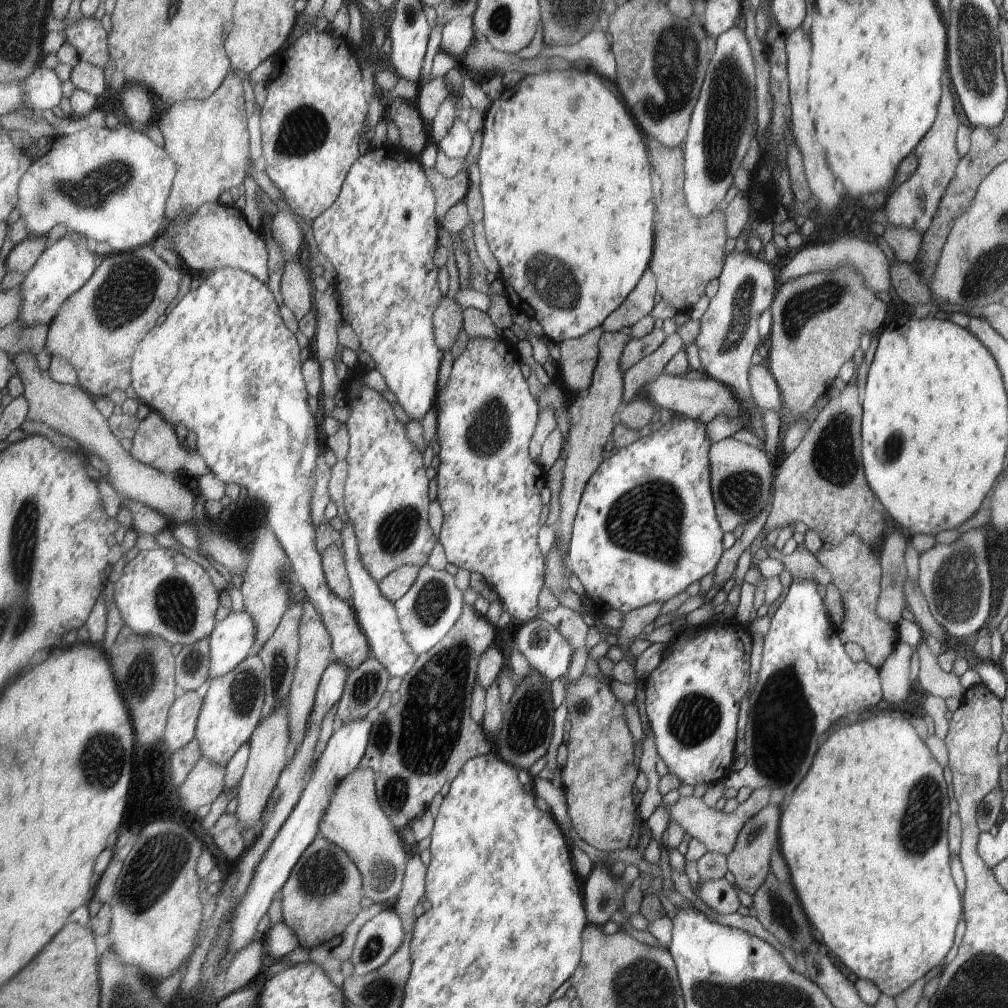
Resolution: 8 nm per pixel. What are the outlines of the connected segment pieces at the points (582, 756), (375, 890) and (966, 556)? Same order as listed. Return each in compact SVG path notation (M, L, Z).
M582 673L572 681L566 677L562 679L566 688L564 694L566 716L571 727L566 744L566 762L559 771L571 826L589 846L601 852L613 852L625 848L633 832L635 804L631 798L631 790L633 790L633 780L637 776L637 768L633 764L632 733L629 732L628 723L624 719L624 708L621 708L621 704L611 694L609 686L603 682L603 679L586 673Z
M359 766L342 780L330 804L320 830L352 857L364 876L364 896L375 903L397 899L404 887L404 876L410 858L407 858L401 830L393 824L378 799L376 772Z
M981 525L961 533L949 544L935 543L918 556L919 588L927 601L931 616L944 628L948 639L973 636L987 622L987 616L991 612L990 560L987 560L985 554L985 538L985 525Z

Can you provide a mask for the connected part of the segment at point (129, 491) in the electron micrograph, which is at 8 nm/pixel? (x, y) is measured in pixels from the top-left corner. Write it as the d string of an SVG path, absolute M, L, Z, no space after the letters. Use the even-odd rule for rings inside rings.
M30 351L17 353L12 358L15 364L18 364L18 373L25 386L23 394L30 404L29 419L51 425L65 436L79 442L85 453L93 452L101 456L109 466L109 482L121 492L121 495L125 499L135 499L160 510L171 522L171 528L193 520L195 497L191 490L179 483L175 476L133 458L131 451L127 452L122 448L109 426L108 417L97 408L95 397L91 393L83 386L57 382L49 368L39 369L35 355Z

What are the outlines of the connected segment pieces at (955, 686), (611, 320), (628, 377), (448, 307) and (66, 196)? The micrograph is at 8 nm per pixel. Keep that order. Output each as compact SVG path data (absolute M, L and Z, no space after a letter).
M925 640L916 648L919 659L919 669L916 681L919 686L929 695L935 695L945 699L953 696L955 699L961 697L964 688L960 685L956 674L951 671L945 672L936 661L937 655L933 655L925 645Z
M646 268L639 277L633 290L625 297L625 300L603 320L600 327L605 331L616 331L621 327L630 327L637 320L649 315L653 308L653 298L656 293L655 275Z
M677 332L665 337L665 340L651 354L633 363L624 370L624 401L625 405L639 392L642 385L652 381L673 355L684 347L684 341Z
M445 297L434 314L434 327L436 328L436 341L443 350L451 350L455 340L464 330L466 318L461 304Z
M127 124L119 125L114 128L107 127L88 127L81 129L70 135L61 135L54 138L51 150L37 159L32 167L25 173L25 176L20 182L19 192L20 201L18 204L19 216L25 217L30 236L38 237L46 235L53 227L58 224L66 224L69 232L79 233L87 240L98 240L99 242L111 243L115 253L132 251L133 249L153 244L158 235L163 234L166 228L170 225L170 220L166 215L168 200L172 194L172 186L177 174L176 160L169 154L165 146L159 146L156 140L147 136L143 131L138 131L137 128Z

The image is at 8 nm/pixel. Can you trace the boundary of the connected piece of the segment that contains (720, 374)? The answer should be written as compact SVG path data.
M731 251L726 254L721 276L717 277L718 289L709 299L709 303L701 318L698 319L700 331L694 343L698 348L698 357L703 367L703 375L720 381L732 389L732 393L741 406L752 434L761 438L763 427L761 417L763 410L754 404L748 385L748 368L752 355L762 340L758 335L758 318L769 308L776 291L775 270L765 261L759 260L747 251Z

